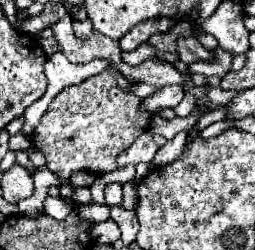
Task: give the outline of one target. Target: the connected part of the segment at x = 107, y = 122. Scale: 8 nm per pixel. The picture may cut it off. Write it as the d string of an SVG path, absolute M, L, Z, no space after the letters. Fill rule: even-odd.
M101 72L79 86L61 90L49 104L39 126L33 132L33 146L47 158L47 168L61 180L69 182L69 176L77 170L93 174L105 174L117 168L117 154L129 148L147 128L151 116L139 114L139 102L135 94L121 90L109 72Z

